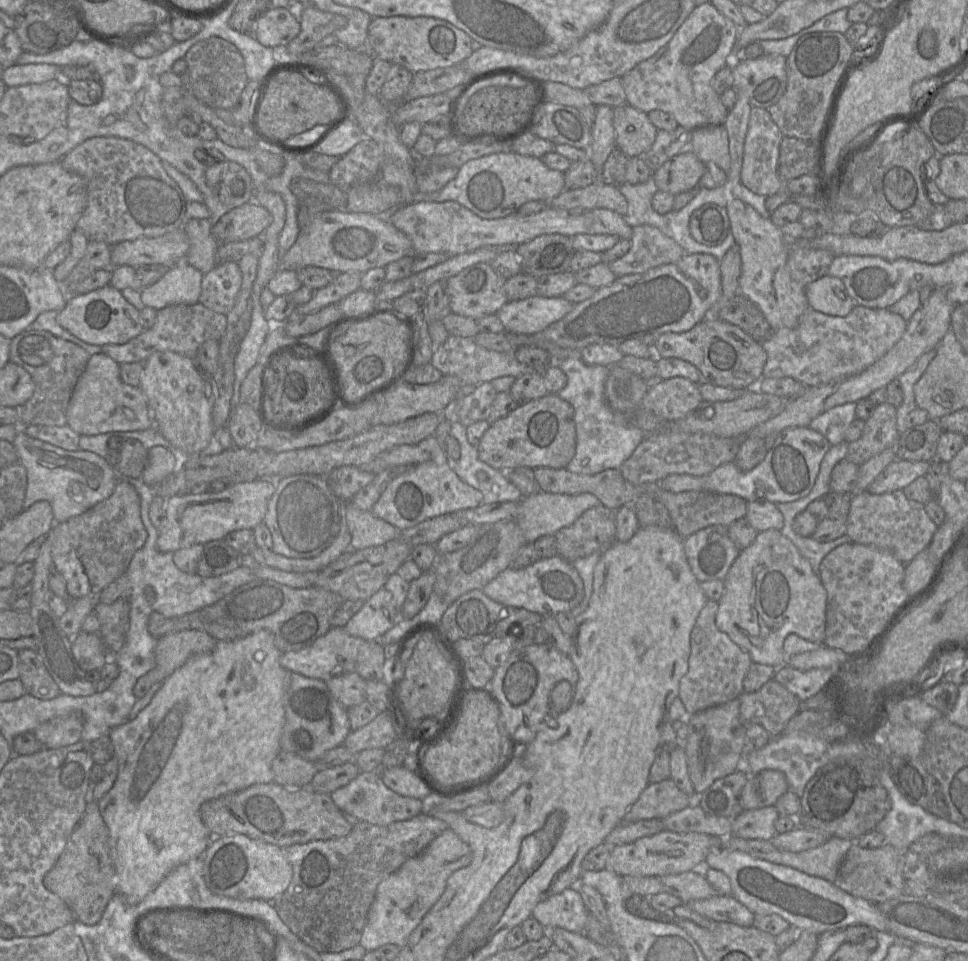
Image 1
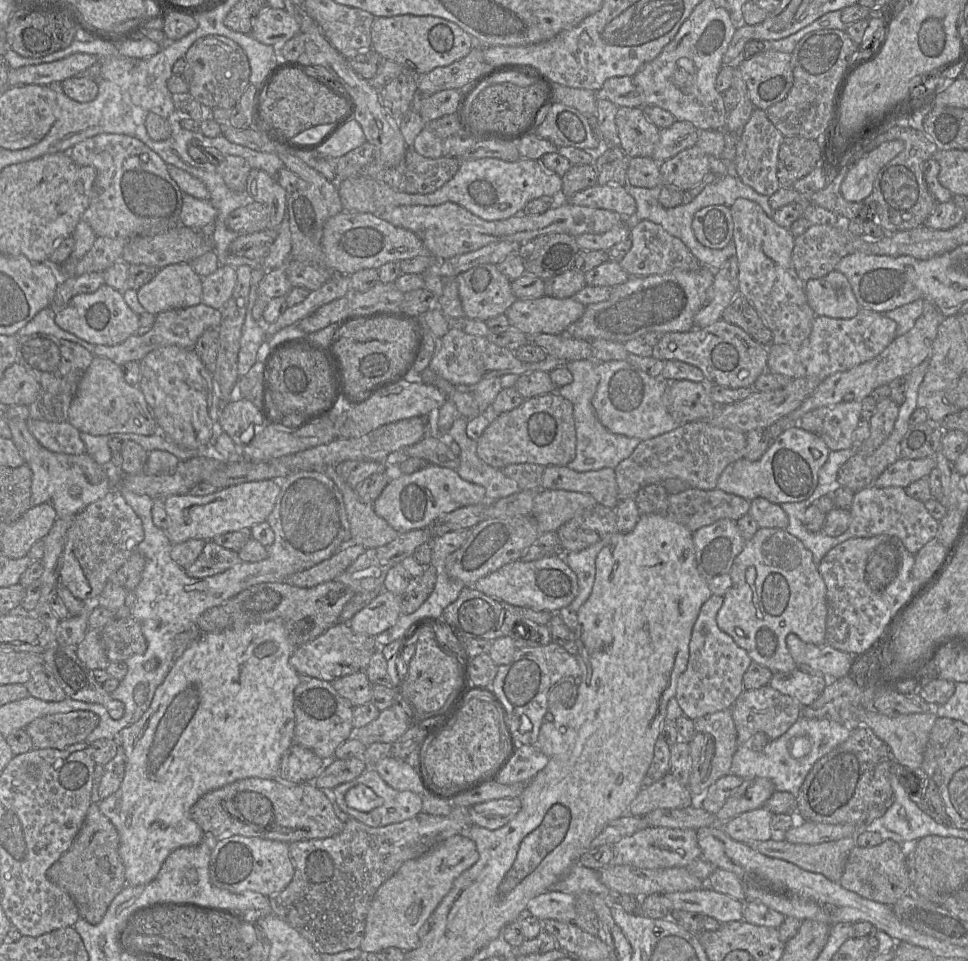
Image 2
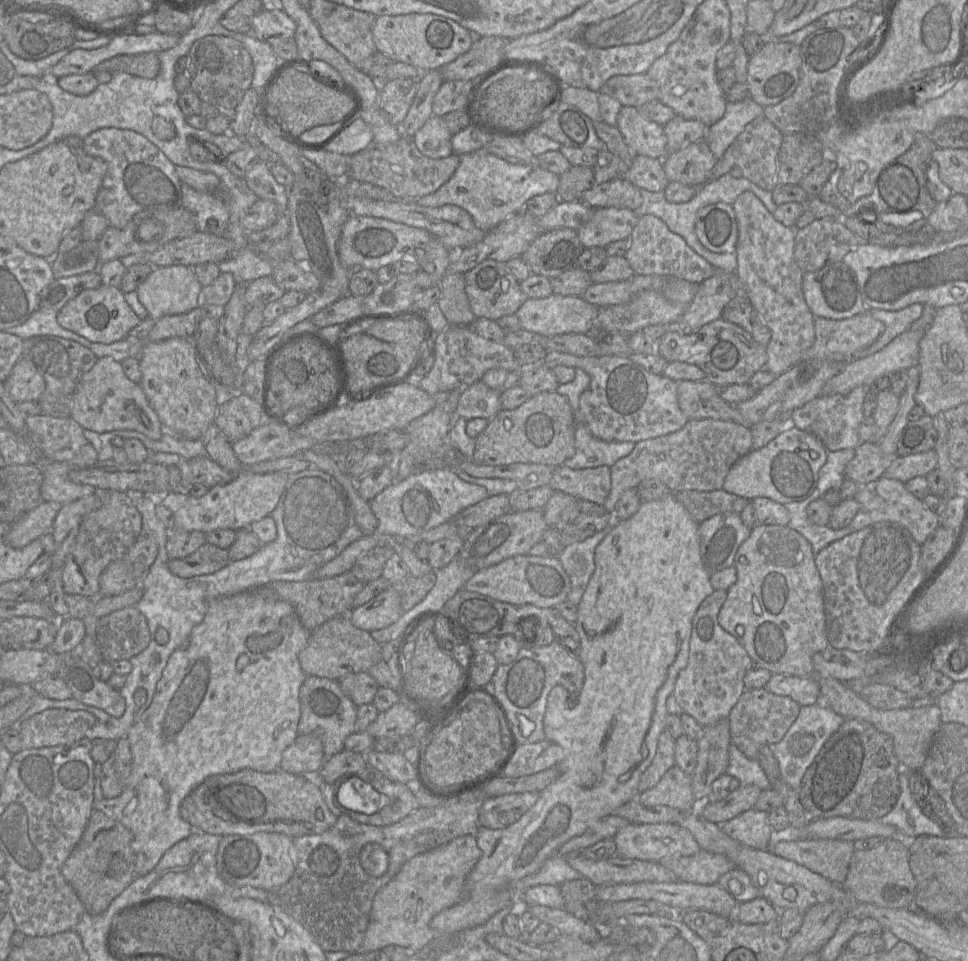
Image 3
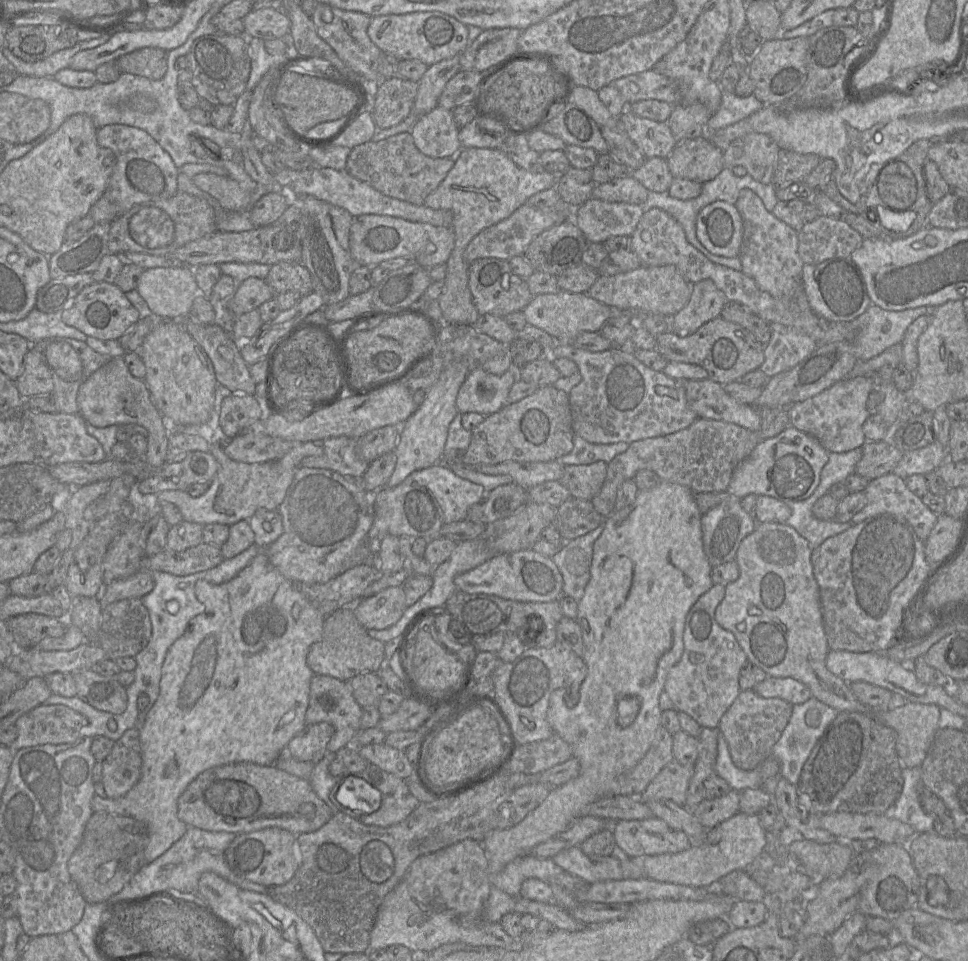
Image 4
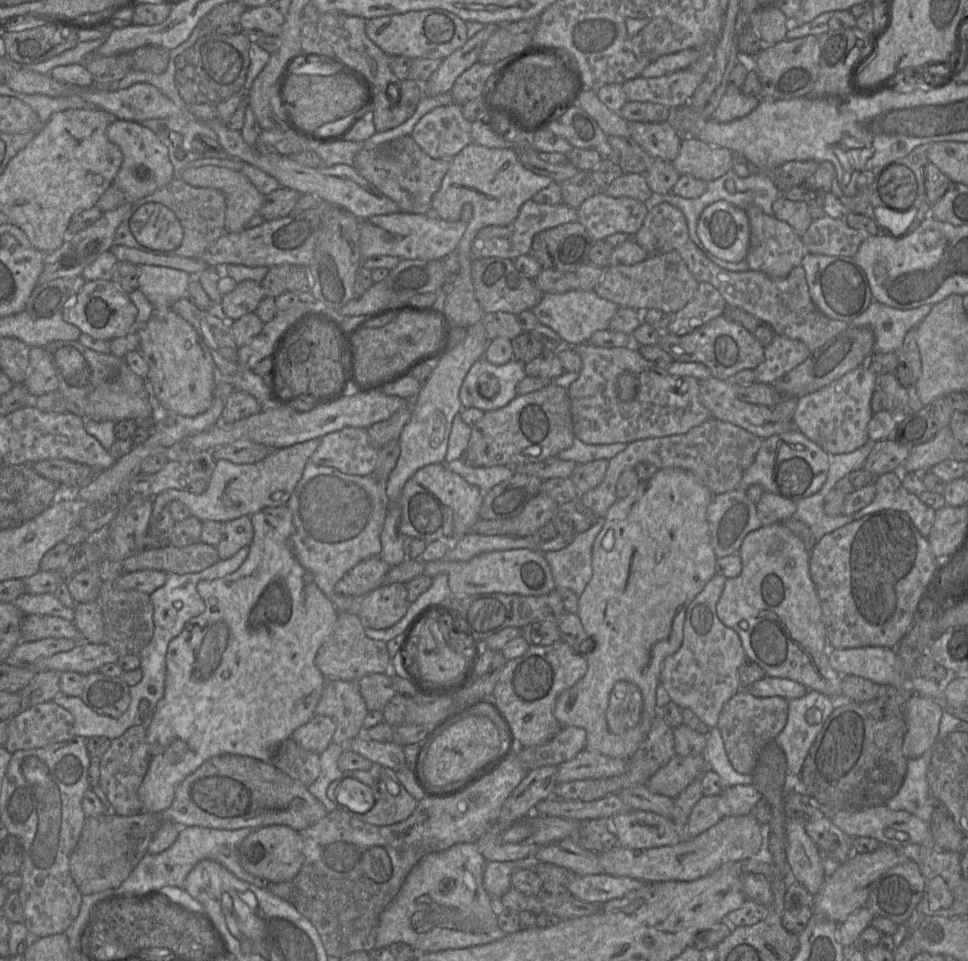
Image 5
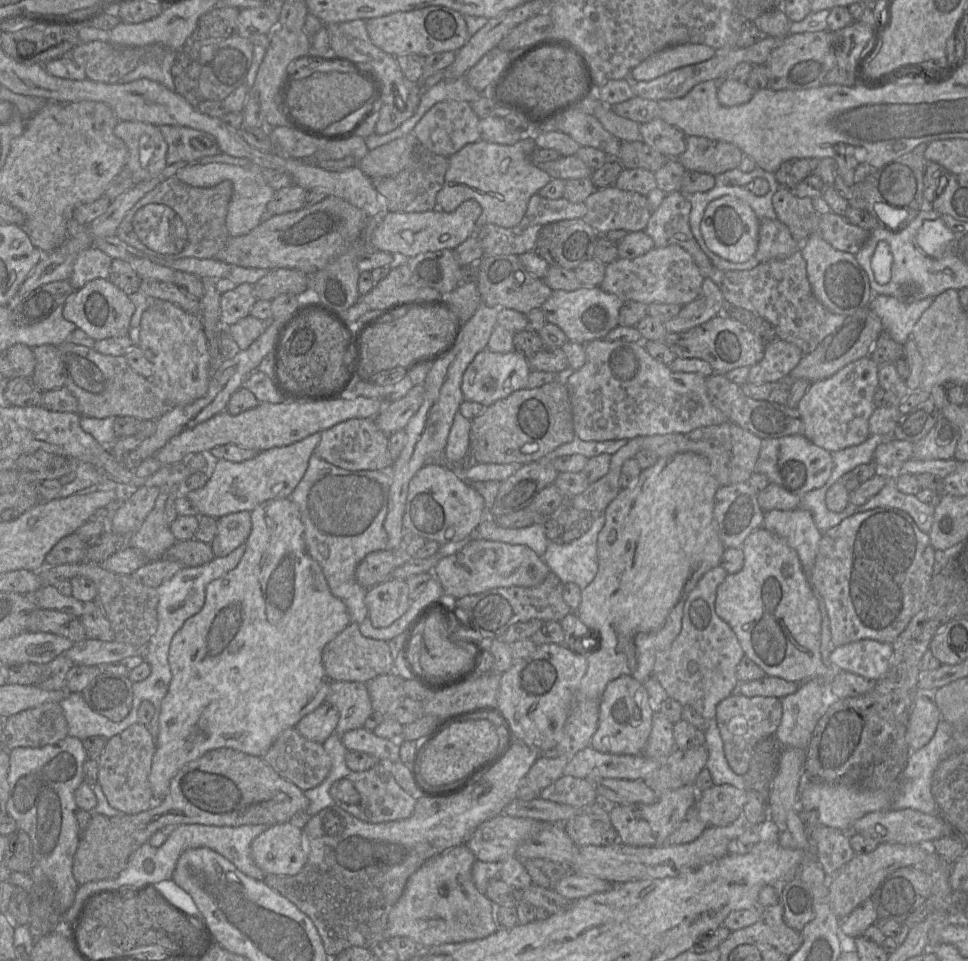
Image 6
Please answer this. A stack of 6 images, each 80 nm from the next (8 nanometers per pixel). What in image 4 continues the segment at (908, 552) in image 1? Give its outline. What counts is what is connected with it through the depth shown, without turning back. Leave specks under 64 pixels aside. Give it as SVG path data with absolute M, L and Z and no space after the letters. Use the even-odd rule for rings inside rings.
M888 473L870 480L863 492L866 495L867 503L861 511L852 517L851 524L853 525L874 516L890 513L905 518L913 527L917 536L925 541L937 522L938 515L931 511L921 498L907 488L904 479L894 473Z

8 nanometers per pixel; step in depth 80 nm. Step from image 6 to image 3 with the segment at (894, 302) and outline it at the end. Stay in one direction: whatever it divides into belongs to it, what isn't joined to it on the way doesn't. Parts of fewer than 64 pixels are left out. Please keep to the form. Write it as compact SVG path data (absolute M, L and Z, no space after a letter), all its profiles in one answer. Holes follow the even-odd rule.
M914 303L901 310L866 309L872 317L883 322L886 328L871 345L855 352L853 359L865 358L884 348L895 337L908 330L921 317L923 309L922 303Z

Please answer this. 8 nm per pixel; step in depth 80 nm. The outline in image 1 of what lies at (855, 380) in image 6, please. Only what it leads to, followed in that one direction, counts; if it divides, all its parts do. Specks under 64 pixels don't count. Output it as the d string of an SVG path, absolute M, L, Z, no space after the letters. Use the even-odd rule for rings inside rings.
M856 403L836 406L813 419L809 428L822 434L831 446L844 441L844 436L851 422L856 418Z

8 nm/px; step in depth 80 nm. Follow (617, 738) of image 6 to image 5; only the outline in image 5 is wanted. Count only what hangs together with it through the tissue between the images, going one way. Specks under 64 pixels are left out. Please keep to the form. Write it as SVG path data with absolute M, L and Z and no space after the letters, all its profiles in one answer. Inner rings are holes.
M627 681L615 683L606 711L608 730L621 734L635 727L641 717L643 699L639 688Z

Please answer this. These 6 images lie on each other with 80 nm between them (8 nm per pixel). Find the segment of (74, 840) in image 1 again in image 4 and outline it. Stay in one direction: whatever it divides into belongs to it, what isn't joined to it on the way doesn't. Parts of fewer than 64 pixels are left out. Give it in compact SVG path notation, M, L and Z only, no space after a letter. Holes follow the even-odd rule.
M94 812L87 822L83 839L68 861L68 872L77 884L87 903L106 902L120 892L145 863L145 849L149 843L147 826L132 817L112 815L107 812Z

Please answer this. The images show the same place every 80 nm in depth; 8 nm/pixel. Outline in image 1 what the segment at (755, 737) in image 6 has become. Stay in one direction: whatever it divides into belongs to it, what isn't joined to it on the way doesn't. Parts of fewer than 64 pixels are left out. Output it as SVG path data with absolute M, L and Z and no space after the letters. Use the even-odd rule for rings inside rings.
M774 679L765 683L758 691L743 692L738 699L742 724L760 725L772 738L783 733L801 702Z

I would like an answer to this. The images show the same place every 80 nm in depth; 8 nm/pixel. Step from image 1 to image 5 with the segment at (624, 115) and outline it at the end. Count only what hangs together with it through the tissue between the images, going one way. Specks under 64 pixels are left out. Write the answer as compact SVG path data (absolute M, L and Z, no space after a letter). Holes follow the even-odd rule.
M668 121L628 122L629 136L653 158L672 162L679 153L683 136Z

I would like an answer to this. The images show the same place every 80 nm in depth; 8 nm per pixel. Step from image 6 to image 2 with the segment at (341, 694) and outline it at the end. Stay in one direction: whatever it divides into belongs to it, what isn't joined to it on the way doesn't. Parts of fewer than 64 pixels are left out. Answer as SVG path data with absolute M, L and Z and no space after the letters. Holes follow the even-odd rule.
M300 674L299 684L294 690L293 708L295 713L293 744L310 749L325 761L334 758L336 748L353 736L353 706L334 689L329 681Z

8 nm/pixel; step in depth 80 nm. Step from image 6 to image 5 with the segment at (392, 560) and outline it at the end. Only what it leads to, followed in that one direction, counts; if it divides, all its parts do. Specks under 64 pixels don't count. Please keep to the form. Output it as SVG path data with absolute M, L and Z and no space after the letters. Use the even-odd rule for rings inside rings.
M372 556L360 561L335 584L335 592L361 598L382 585L391 566L380 556Z

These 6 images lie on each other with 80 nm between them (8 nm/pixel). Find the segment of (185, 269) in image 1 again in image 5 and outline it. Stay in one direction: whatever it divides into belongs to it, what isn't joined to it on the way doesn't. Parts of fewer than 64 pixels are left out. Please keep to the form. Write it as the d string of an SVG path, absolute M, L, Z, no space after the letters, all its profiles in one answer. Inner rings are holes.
M139 266L138 289L153 305L155 311L169 311L174 303L187 298L189 283L193 276L168 267Z

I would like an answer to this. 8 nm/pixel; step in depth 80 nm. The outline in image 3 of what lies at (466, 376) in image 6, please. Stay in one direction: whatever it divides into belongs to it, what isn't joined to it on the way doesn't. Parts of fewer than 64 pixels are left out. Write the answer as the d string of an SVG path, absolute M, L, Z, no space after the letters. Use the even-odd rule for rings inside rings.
M481 380L463 388L456 407L456 416L466 420L491 419L501 410L501 391L488 387Z

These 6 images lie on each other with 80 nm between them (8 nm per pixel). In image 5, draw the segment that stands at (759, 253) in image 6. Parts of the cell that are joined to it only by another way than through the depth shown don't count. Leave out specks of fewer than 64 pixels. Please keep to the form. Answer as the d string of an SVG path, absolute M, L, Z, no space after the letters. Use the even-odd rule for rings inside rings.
M757 206L744 209L749 221L750 240L745 260L749 270L759 271L772 278L786 277L793 268L801 265L807 254L804 244L797 233L784 221L774 215L765 214Z

